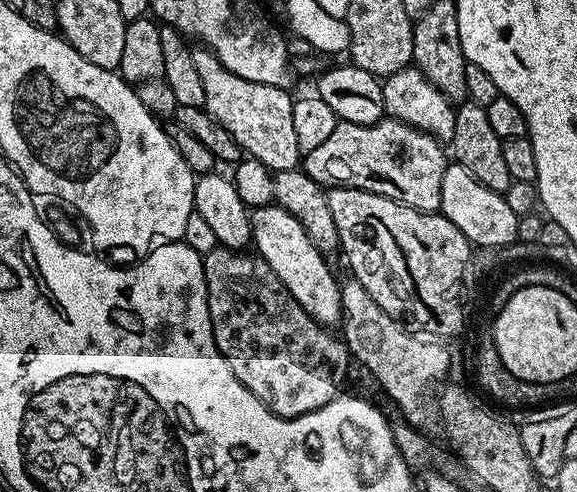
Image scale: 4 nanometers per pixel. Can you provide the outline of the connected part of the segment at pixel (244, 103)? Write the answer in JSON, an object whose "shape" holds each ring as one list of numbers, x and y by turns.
{"shape":[[202,45,193,50,193,65,197,65,201,86,205,88,203,107,229,131,244,156,261,161,261,165,268,167,272,173,294,171,300,166,301,152,297,133,293,130,293,95,290,95,290,90,245,81,245,77,229,73,229,69,217,61,215,54]]}

